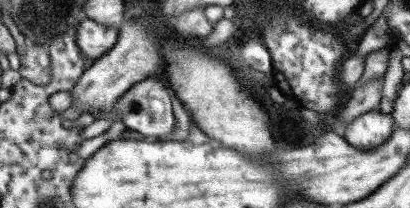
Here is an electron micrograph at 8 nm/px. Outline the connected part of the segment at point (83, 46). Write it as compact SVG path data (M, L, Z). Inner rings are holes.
M89 17L83 18L75 30L75 42L81 55L95 60L105 54L117 40L118 28L97 24Z

